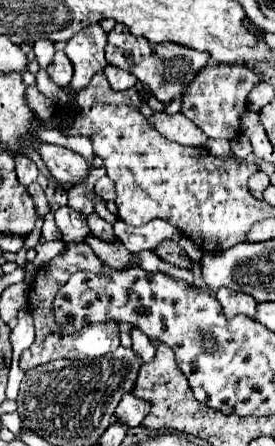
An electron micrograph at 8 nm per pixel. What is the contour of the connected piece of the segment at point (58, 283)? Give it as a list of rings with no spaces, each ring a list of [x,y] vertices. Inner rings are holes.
[[[65,243],[65,251],[61,251],[47,265],[37,269],[35,279],[31,281],[31,289],[29,289],[29,313],[33,317],[35,341],[29,349],[25,349],[21,353],[21,359],[19,359],[21,371],[27,373],[29,369],[35,369],[41,363],[49,363],[52,360],[61,359],[61,357],[71,361],[91,361],[91,359],[97,359],[101,353],[109,353],[119,347],[119,325],[115,325],[115,323],[91,324],[71,335],[61,337],[59,329],[56,328],[55,321],[53,321],[51,301],[53,301],[55,293],[67,283],[67,279],[75,271],[81,271],[81,269],[101,271],[99,267],[103,267],[103,263],[101,263],[101,259],[97,259],[97,255],[93,255],[93,249],[87,243]]]

